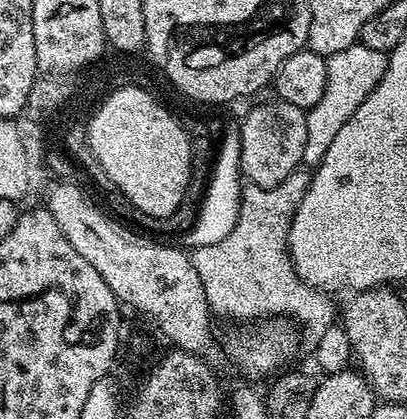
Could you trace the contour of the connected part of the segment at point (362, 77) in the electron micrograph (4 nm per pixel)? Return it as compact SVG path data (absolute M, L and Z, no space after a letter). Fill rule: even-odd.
M355 44L344 48L344 52L336 52L326 58L328 68L328 84L324 84L324 96L311 110L305 111L307 120L307 143L304 145L302 161L313 168L321 162L324 152L328 152L328 144L336 140L336 132L344 128L344 120L352 116L364 104L368 92L380 84L380 76L384 76L384 68L388 55L376 52L376 48L368 48Z

